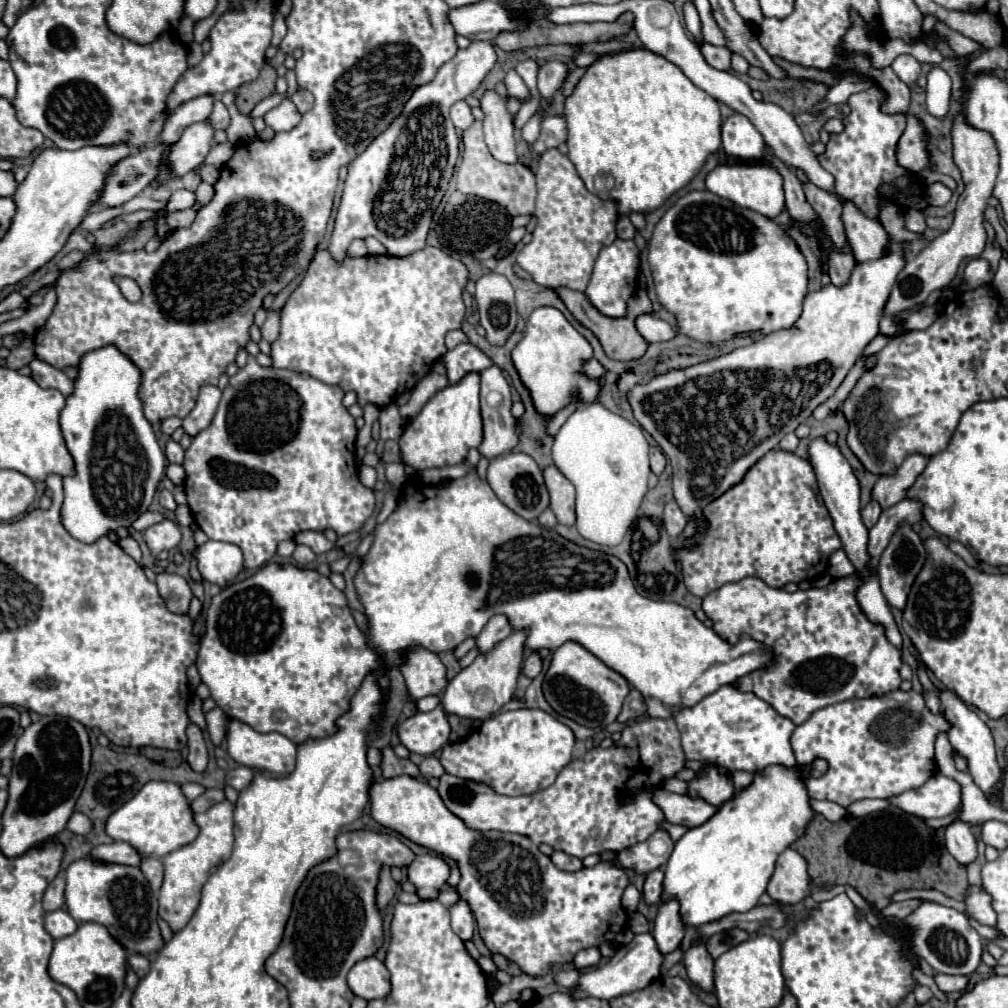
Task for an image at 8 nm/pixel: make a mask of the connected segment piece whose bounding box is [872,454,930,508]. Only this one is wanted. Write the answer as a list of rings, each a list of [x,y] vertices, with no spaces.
[[[910,454],[894,474],[880,476],[880,480],[872,490],[872,498],[878,500],[882,508],[890,508],[896,502],[900,502],[906,496],[908,488],[924,472],[924,466],[928,464],[928,460],[930,458],[924,454]]]

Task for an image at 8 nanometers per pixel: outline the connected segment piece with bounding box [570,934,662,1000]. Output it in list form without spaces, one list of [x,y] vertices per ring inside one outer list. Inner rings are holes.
[[[636,934],[634,940],[622,948],[616,950],[616,954],[602,966],[594,966],[588,972],[582,972],[576,986],[570,988],[570,996],[576,1000],[582,998],[600,998],[600,1000],[612,1000],[636,990],[642,990],[648,986],[648,982],[658,978],[662,966],[662,954],[656,948],[656,942],[652,934]]]

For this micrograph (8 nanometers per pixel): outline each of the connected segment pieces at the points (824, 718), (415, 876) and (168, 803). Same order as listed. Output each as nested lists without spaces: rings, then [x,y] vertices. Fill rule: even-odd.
[[[894,690],[884,696],[872,698],[850,698],[826,708],[816,710],[806,722],[796,726],[794,730],[794,756],[796,766],[802,772],[802,782],[808,790],[810,798],[816,800],[832,800],[840,806],[850,806],[862,798],[888,798],[894,794],[902,794],[906,790],[920,788],[936,770],[934,764],[934,740],[938,732],[946,732],[950,724],[942,714],[932,714],[920,692],[902,692]],[[822,758],[828,762],[828,770],[822,776],[806,776],[812,762]]]
[[[422,854],[416,856],[410,864],[408,880],[416,886],[416,894],[420,898],[438,898],[440,888],[448,880],[450,868],[438,854]]]
[[[148,782],[134,798],[130,798],[116,814],[110,814],[106,822],[106,834],[116,842],[128,842],[142,858],[144,856],[166,856],[190,844],[198,836],[198,826],[190,810],[188,800],[174,782]]]

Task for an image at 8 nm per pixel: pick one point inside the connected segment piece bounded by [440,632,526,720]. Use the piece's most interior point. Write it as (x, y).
(480, 690)

